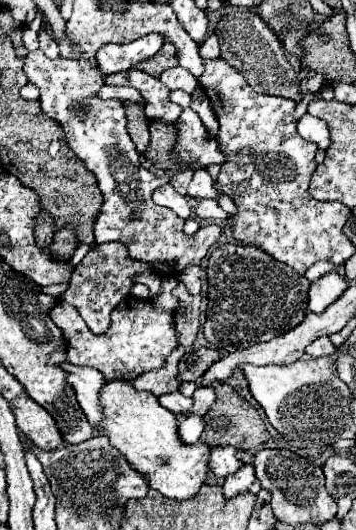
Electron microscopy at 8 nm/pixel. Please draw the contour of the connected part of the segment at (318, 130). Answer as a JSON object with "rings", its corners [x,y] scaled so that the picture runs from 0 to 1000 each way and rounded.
{"rings":[[[862,213],[840,225],[840,236],[834,236],[834,243],[840,243],[840,255],[851,258],[851,262],[862,262],[862,266],[879,266],[879,270],[890,270],[890,277],[896,281],[919,281],[924,277],[927,251],[913,230],[862,230],[868,228],[868,221],[862,221]]]}

